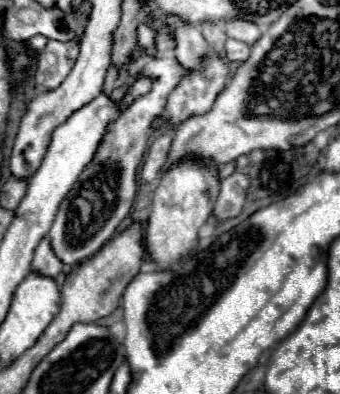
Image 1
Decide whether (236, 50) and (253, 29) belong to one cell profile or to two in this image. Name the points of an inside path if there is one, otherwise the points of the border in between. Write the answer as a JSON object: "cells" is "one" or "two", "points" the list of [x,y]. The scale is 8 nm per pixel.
{"cells":"two","points":[[225,37],[240,40],[241,42],[246,42],[247,44],[252,45]]}

